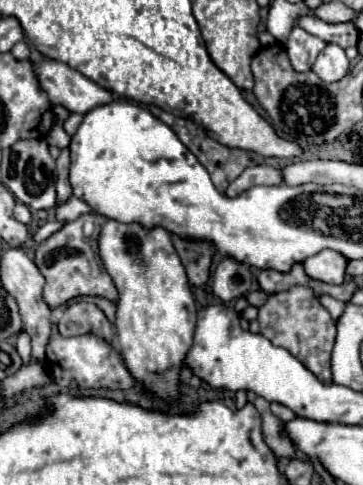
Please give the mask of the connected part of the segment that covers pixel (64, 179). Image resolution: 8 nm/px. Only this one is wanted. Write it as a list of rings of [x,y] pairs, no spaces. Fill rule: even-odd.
[[[61,149],[61,155],[57,159],[57,201],[65,201],[71,197],[71,185],[69,185],[69,149]]]

